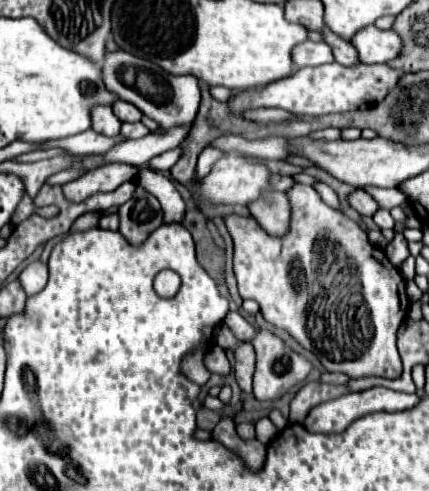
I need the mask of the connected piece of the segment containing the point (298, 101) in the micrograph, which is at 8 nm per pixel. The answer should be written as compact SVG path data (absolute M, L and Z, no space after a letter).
M328 63L318 67L302 67L294 75L274 81L266 85L262 91L250 91L240 93L232 103L230 111L234 115L240 115L244 109L254 107L280 107L290 113L302 113L302 115L324 115L324 113L344 113L344 111L356 111L356 109L370 109L376 103L380 103L398 83L402 71L390 69L386 65L354 65L354 69L346 65Z

